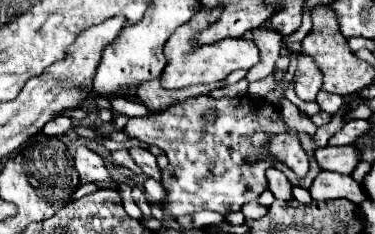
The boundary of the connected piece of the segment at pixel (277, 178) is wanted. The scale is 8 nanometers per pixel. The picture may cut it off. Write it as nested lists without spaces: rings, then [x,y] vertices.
[[[269,168],[269,170],[267,170],[267,178],[269,178],[269,190],[271,190],[271,194],[273,194],[277,200],[283,200],[283,202],[293,200],[291,184],[289,184],[289,180],[285,178],[285,174],[281,174],[281,172],[275,170],[275,168]]]

